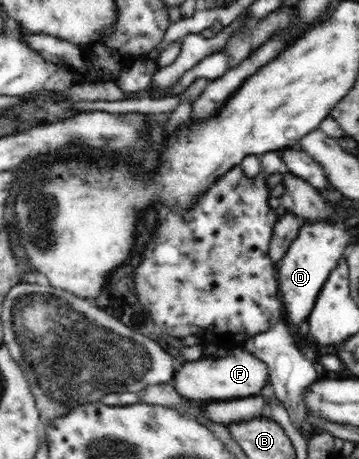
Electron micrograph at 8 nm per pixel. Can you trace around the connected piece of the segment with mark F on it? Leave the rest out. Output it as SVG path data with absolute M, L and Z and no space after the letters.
M244 349L229 351L225 357L199 359L185 363L175 373L175 389L189 401L226 401L259 395L261 388L269 382L268 366Z

